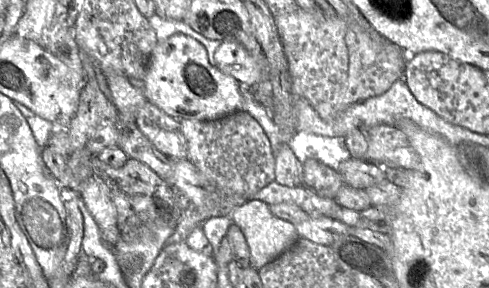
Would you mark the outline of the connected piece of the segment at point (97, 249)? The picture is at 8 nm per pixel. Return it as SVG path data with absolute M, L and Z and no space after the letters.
M79 199L79 209L83 217L82 254L88 258L99 258L102 261L115 257L114 249L102 240L97 223L81 199Z

